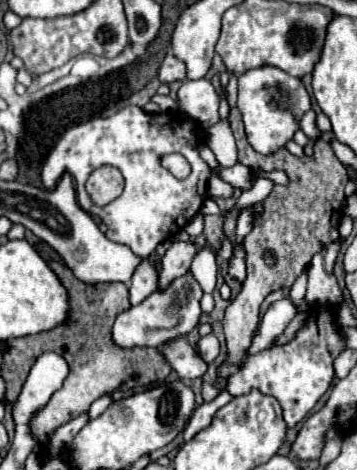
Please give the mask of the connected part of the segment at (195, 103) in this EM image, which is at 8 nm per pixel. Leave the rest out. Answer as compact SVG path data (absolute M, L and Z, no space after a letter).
M206 78L184 80L182 88L178 90L178 104L190 118L198 120L202 128L208 128L220 120L220 96Z

